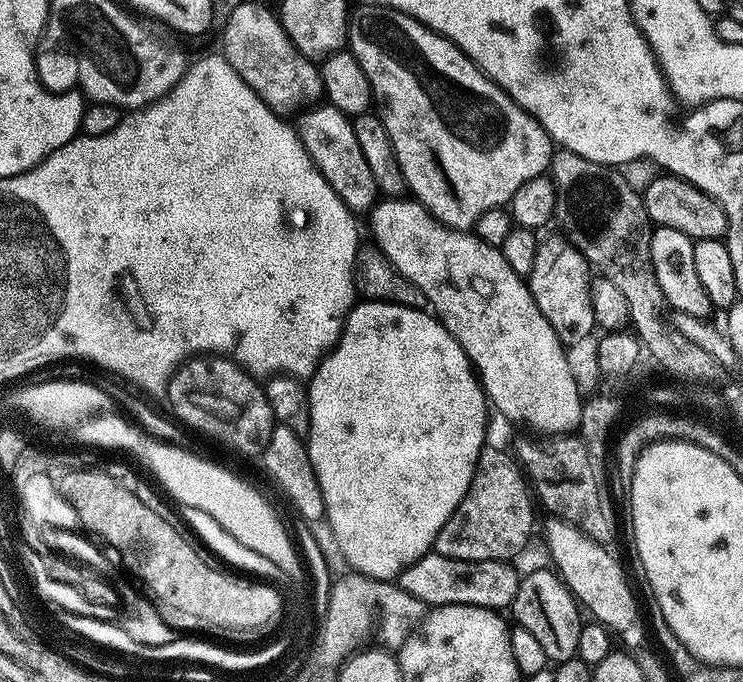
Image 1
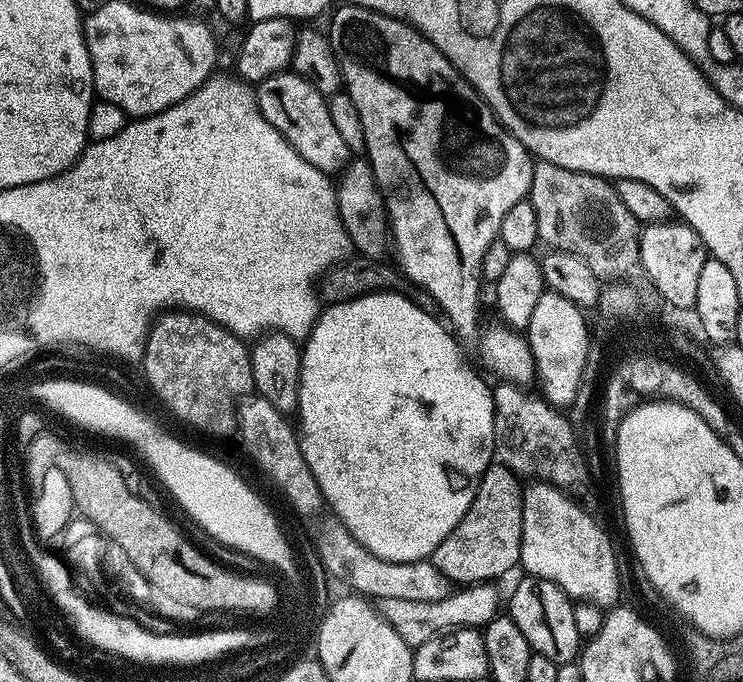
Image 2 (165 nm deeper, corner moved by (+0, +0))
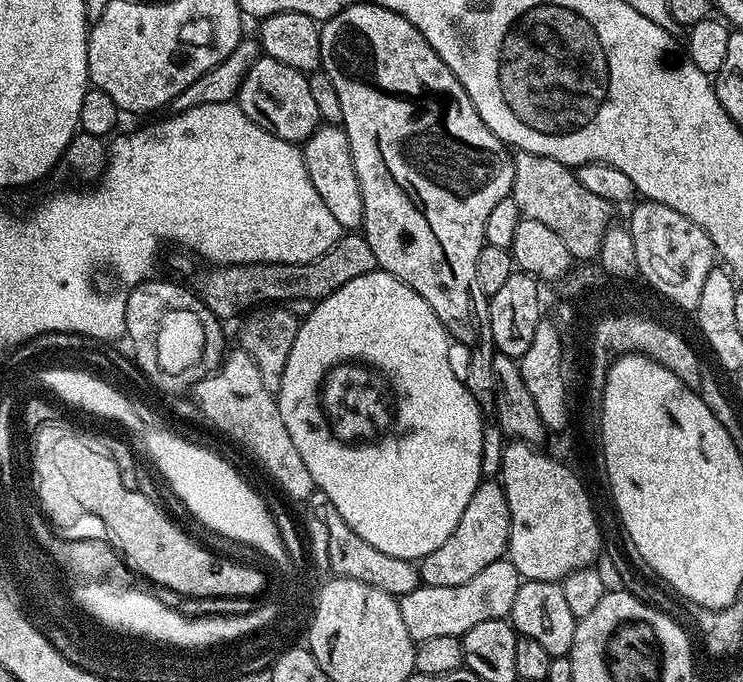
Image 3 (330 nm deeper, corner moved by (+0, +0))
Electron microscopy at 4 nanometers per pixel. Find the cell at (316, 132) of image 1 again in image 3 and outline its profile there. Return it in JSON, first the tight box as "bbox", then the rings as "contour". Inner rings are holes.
{"bbox":[238,54,322,146],"contour":[[[263,54],[250,66],[240,87],[238,103],[246,118],[262,126],[262,130],[297,146],[309,140],[322,124],[318,106],[310,95],[308,76],[294,70],[294,66],[286,66],[286,62],[278,62],[278,58]]]}

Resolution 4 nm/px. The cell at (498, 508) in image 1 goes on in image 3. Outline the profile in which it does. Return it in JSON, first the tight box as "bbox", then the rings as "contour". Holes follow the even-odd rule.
{"bbox":[419,478,510,586],"contour":[[[492,478],[481,479],[480,485],[470,494],[470,502],[466,502],[466,510],[462,510],[462,518],[458,518],[458,526],[454,526],[454,534],[438,546],[430,555],[419,561],[420,579],[430,586],[462,586],[462,582],[470,582],[474,574],[482,574],[490,562],[505,559],[510,538],[510,506],[506,502],[503,483]]]}

